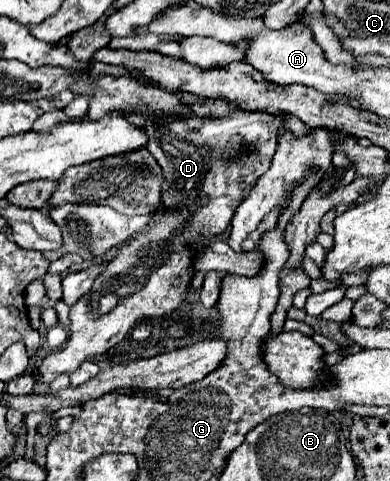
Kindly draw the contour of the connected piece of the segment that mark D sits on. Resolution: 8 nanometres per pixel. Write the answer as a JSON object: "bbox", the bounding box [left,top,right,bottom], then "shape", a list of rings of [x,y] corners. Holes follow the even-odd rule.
{"bbox":[38,78,280,384],"shape":[[[80,78],[80,82],[72,86],[72,90],[76,94],[92,96],[92,106],[88,114],[88,118],[92,120],[100,120],[104,118],[104,114],[114,114],[124,108],[126,110],[124,118],[136,128],[142,128],[142,132],[148,136],[146,148],[160,162],[166,182],[164,182],[162,208],[160,208],[160,214],[152,220],[152,226],[140,232],[138,236],[134,236],[132,240],[124,242],[118,248],[112,260],[112,266],[108,266],[108,270],[102,274],[102,276],[112,276],[112,280],[106,282],[104,278],[98,278],[90,294],[82,296],[76,304],[70,306],[70,336],[64,348],[48,352],[44,356],[38,370],[42,384],[52,384],[52,380],[58,374],[74,372],[82,366],[82,362],[106,354],[110,348],[122,342],[136,324],[150,318],[170,316],[186,300],[186,290],[192,278],[192,270],[188,262],[188,250],[184,250],[184,246],[192,246],[192,242],[204,244],[208,238],[218,236],[222,230],[226,230],[228,222],[232,220],[244,196],[250,194],[256,180],[270,168],[270,162],[278,144],[276,122],[280,122],[280,118],[268,112],[240,110],[224,118],[198,118],[190,114],[190,108],[182,104],[176,94],[156,88],[156,86],[136,86],[136,82],[132,82],[130,78],[100,78],[100,82],[96,82],[96,90],[88,90],[88,86],[84,86],[84,78]],[[158,114],[168,114],[168,118],[172,120],[162,120]],[[176,274],[184,274],[184,282],[172,282]]]}

